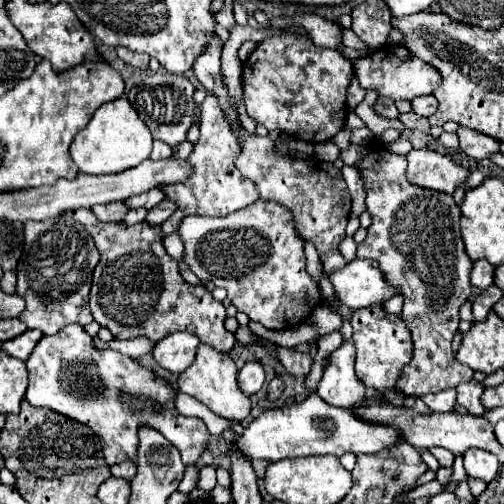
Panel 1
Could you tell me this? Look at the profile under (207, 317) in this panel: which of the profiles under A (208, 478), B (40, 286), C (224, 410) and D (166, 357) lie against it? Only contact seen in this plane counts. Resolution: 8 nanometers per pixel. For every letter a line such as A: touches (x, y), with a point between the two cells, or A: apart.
A: apart
B: touches (97, 261)
C: touches (214, 347)
D: touches (180, 331)

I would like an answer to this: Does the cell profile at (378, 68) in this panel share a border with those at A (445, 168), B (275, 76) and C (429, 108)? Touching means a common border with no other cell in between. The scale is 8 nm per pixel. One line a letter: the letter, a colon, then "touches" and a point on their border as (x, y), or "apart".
A: apart
B: touches (353, 68)
C: touches (421, 95)

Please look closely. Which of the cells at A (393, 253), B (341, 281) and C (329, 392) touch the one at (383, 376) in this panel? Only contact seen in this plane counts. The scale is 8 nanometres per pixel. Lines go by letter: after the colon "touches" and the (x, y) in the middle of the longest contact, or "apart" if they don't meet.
A: touches (412, 348)
B: touches (369, 305)
C: touches (354, 367)

